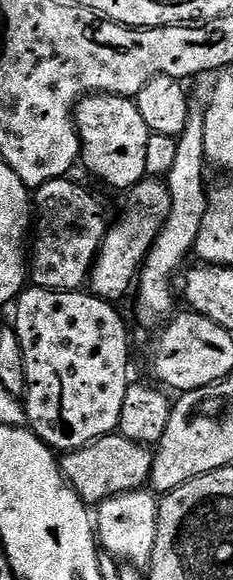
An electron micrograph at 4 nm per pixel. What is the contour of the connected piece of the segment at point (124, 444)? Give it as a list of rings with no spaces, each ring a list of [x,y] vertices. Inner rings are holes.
[[[121,435],[102,437],[83,449],[74,449],[61,458],[62,476],[87,506],[97,507],[109,497],[141,490],[150,480],[153,452],[147,446]]]

